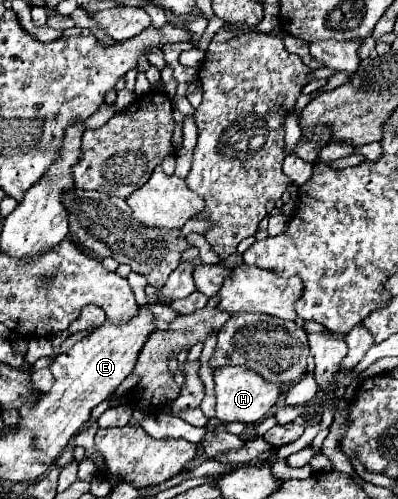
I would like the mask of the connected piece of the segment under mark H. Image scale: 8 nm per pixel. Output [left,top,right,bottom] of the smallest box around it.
[214,367,282,423]

